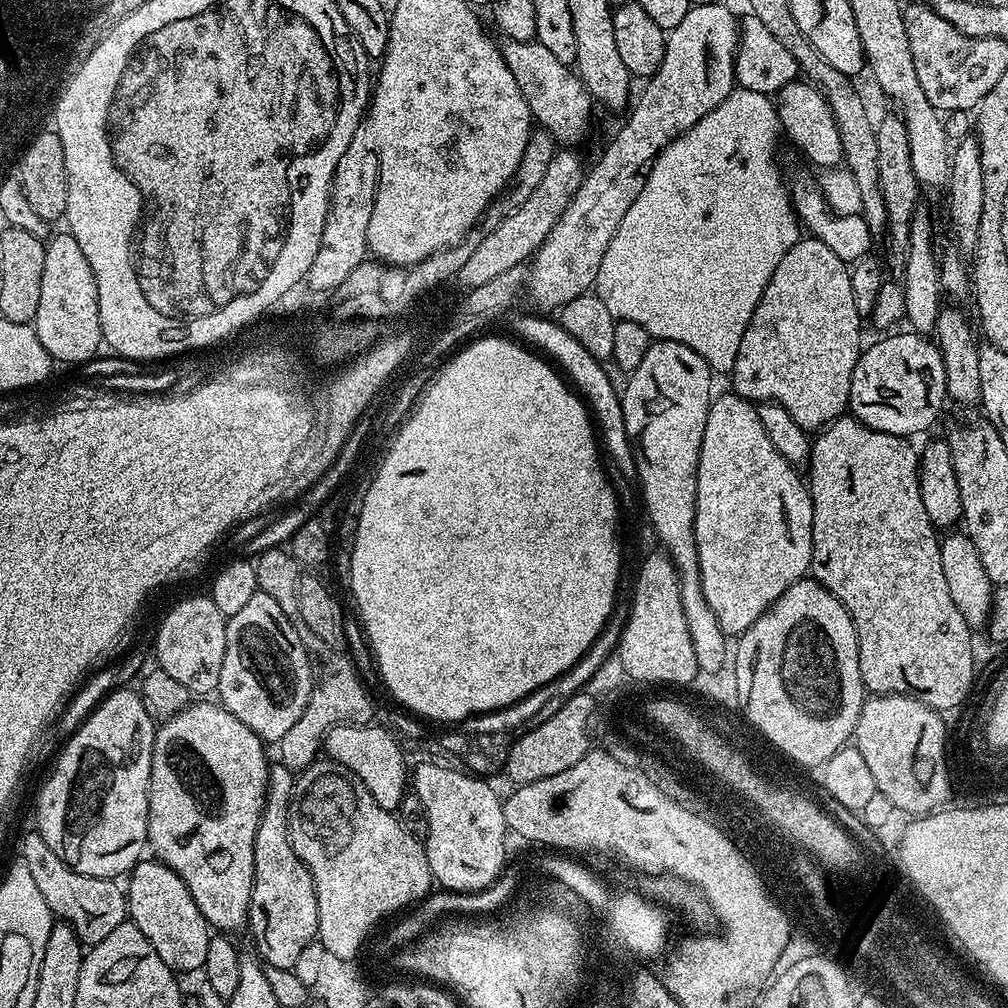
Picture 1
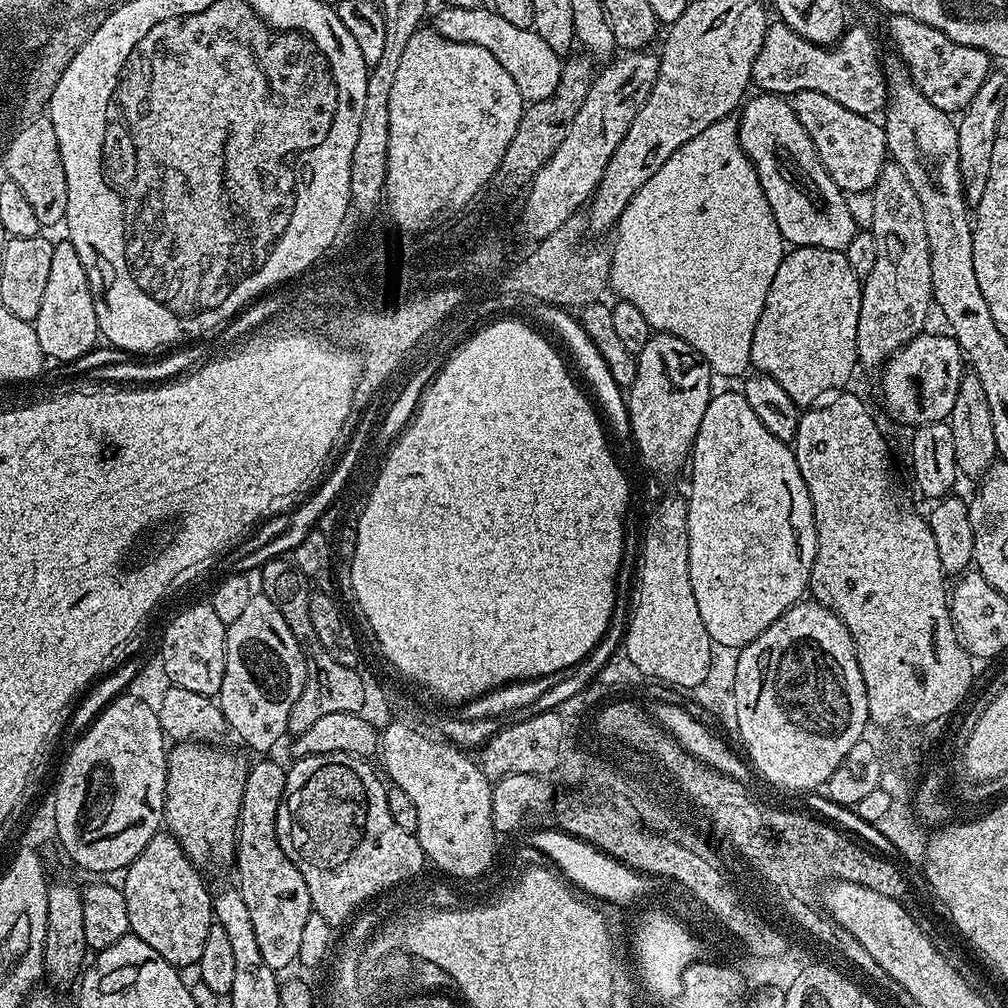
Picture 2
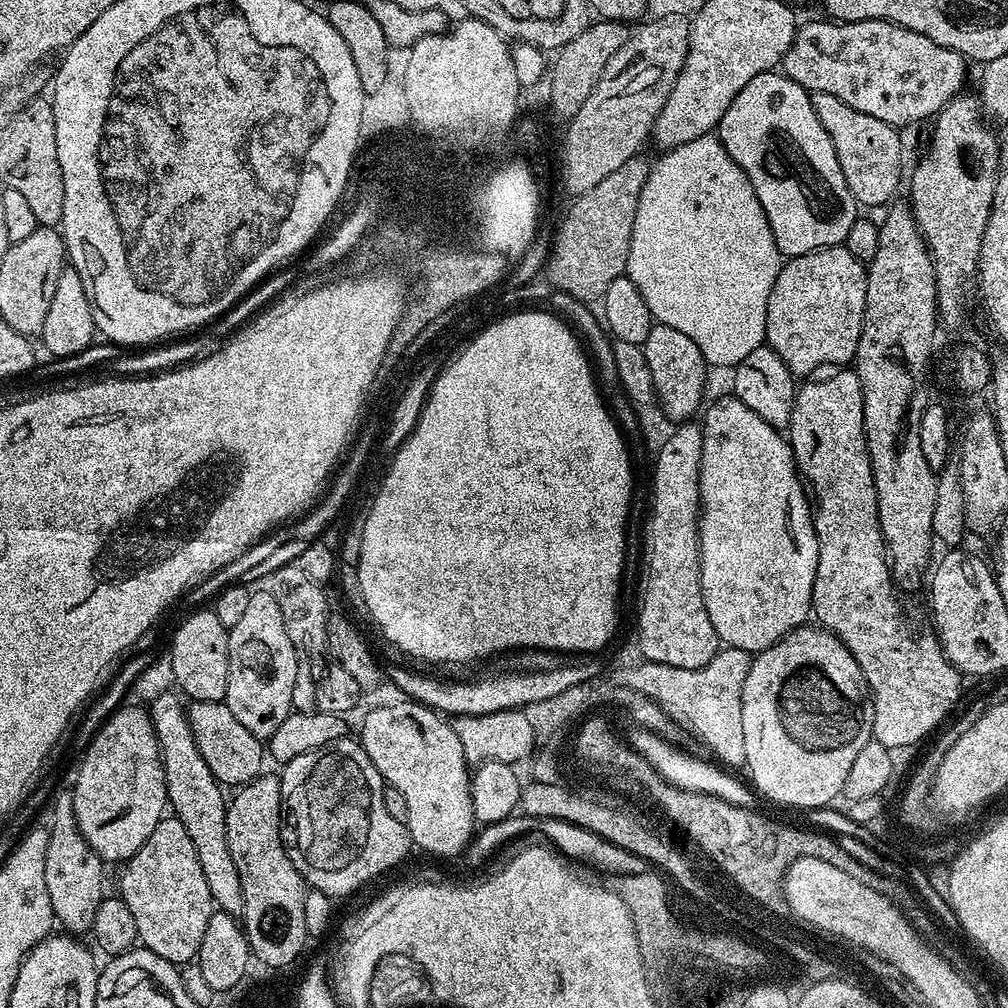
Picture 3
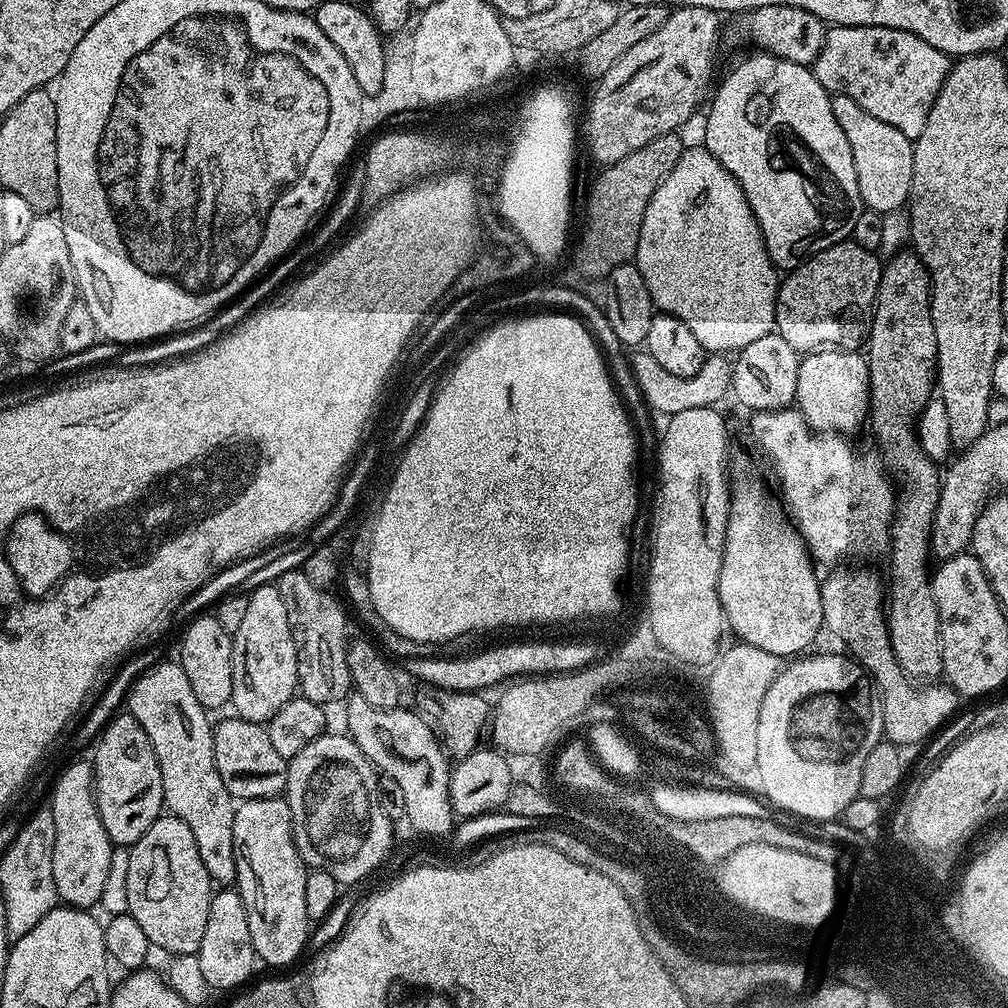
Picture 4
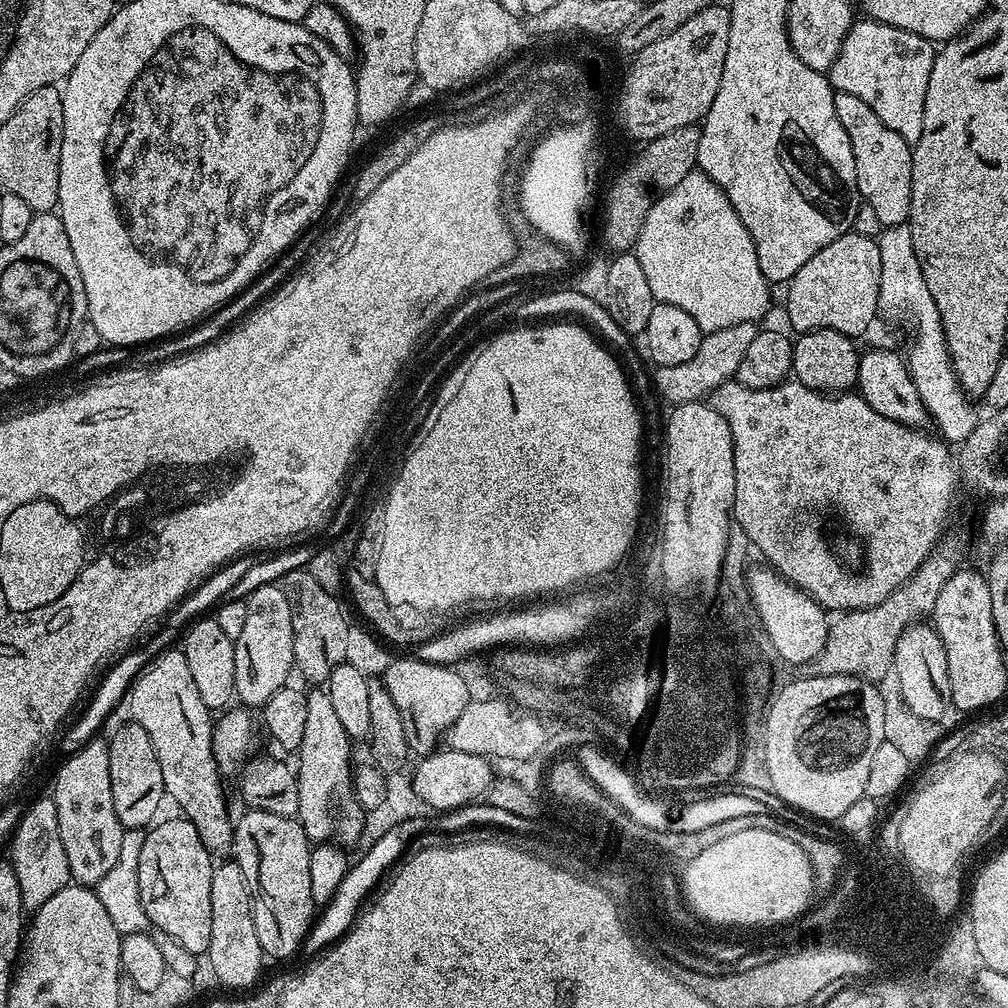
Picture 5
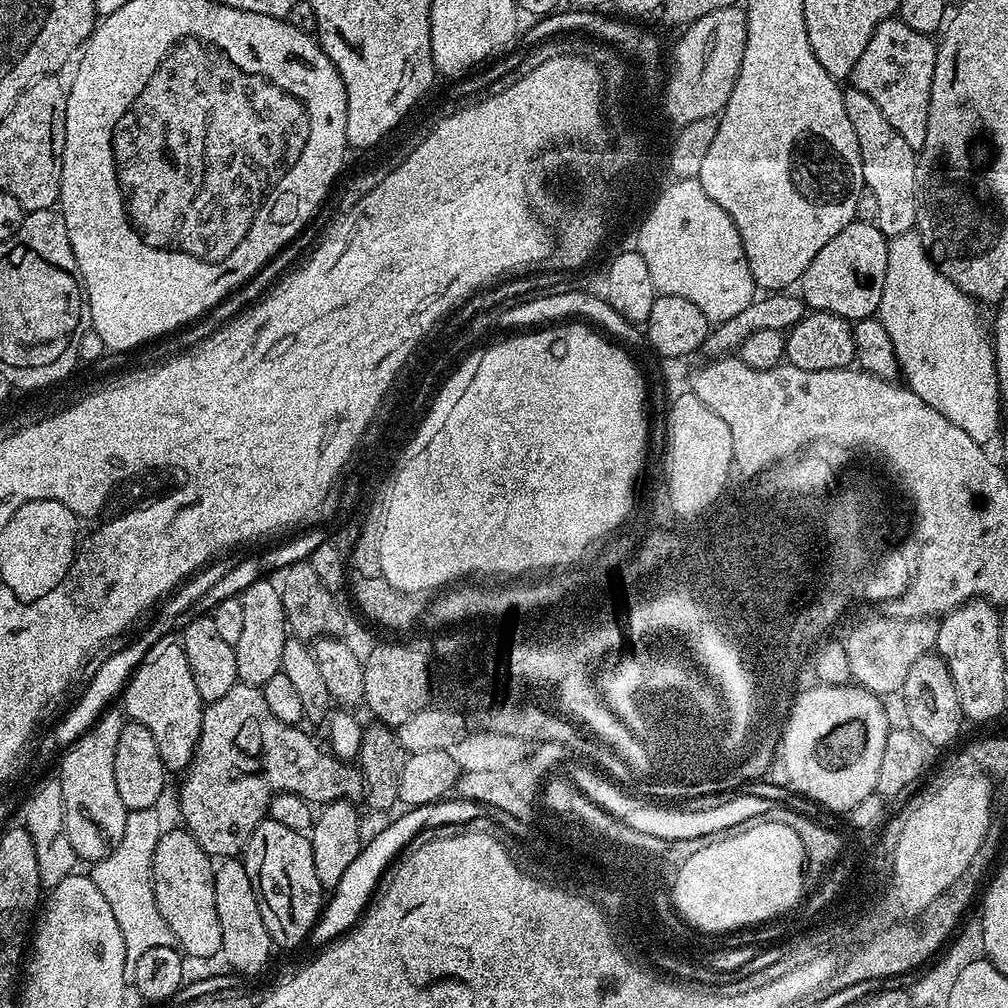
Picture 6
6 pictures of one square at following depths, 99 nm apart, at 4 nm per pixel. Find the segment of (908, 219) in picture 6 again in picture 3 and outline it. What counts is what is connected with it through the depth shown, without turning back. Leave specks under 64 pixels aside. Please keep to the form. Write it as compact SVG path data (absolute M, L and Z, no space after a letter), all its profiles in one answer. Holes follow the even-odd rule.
M813 92L811 98L818 122L826 126L826 134L830 134L830 142L834 142L838 166L857 205L864 207L865 204L868 208L876 208L884 203L887 205L893 199L891 196L899 190L900 175L904 172L901 133L891 124L878 122L878 118L870 118L870 114L862 114L862 110L846 106L846 102L842 102L842 98L834 98L834 94Z

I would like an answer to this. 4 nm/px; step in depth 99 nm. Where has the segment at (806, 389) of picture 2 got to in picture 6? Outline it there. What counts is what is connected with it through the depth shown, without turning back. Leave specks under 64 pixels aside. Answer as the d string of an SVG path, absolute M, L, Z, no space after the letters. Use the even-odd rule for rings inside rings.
M855 219L842 230L838 230L838 234L834 234L834 238L830 238L830 242L826 242L826 246L818 250L818 254L814 254L814 262L806 266L804 275L798 281L798 292L804 297L805 305L817 312L838 314L853 322L876 316L882 302L882 286L886 282L888 241L889 237L884 236L874 222L867 220Z

